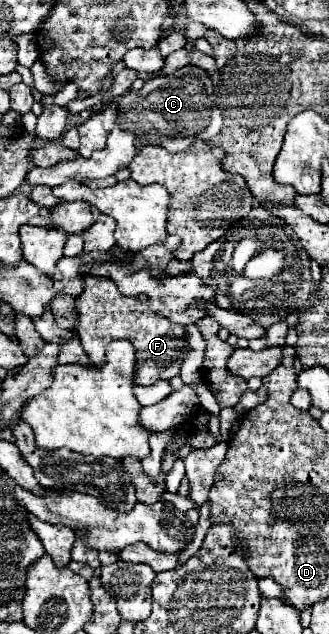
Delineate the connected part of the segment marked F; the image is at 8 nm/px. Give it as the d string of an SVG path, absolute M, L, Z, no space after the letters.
M85 276L85 290L77 296L77 312L79 324L75 326L75 332L79 334L91 364L103 366L107 346L117 338L127 338L135 342L137 348L137 384L151 386L157 380L171 380L179 376L181 364L189 354L187 338L183 334L185 326L171 324L165 316L153 312L147 296L123 296L113 280Z

